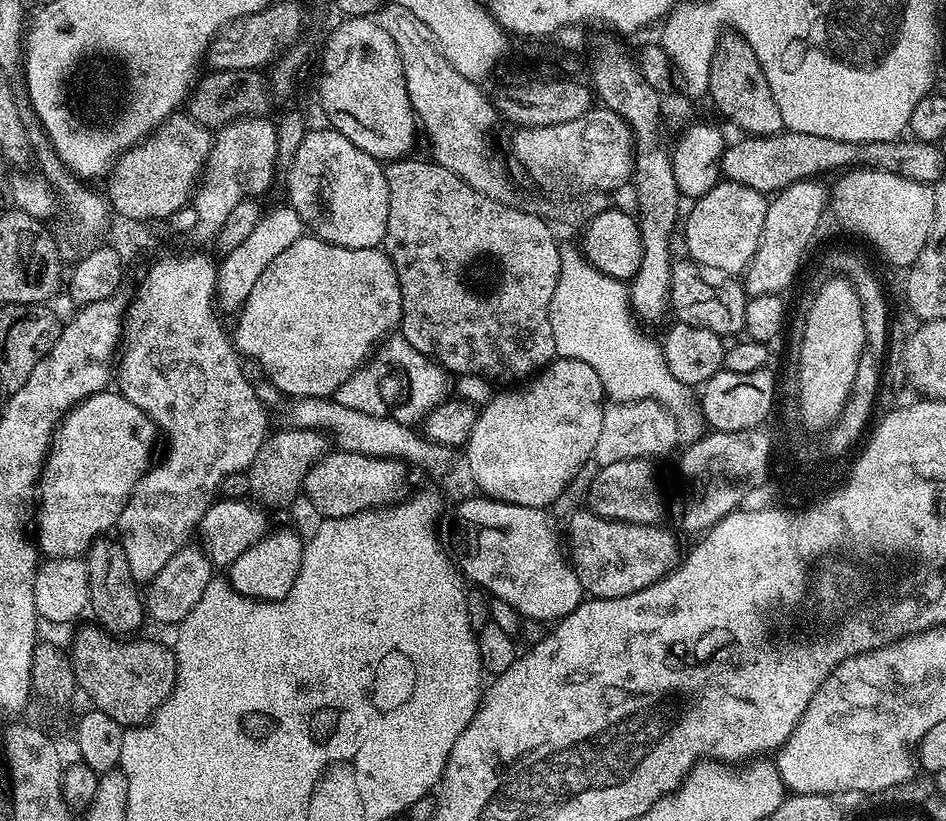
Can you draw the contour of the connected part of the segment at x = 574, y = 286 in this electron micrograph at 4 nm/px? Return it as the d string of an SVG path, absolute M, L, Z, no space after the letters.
M561 247L560 277L550 298L548 321L554 330L557 357L586 362L604 387L609 401L625 404L635 400L653 400L662 405L676 420L676 430L685 441L705 435L704 417L689 385L678 382L666 366L664 349L659 339L651 340L639 328L632 309L630 288L625 281L615 280L594 267L579 247Z

